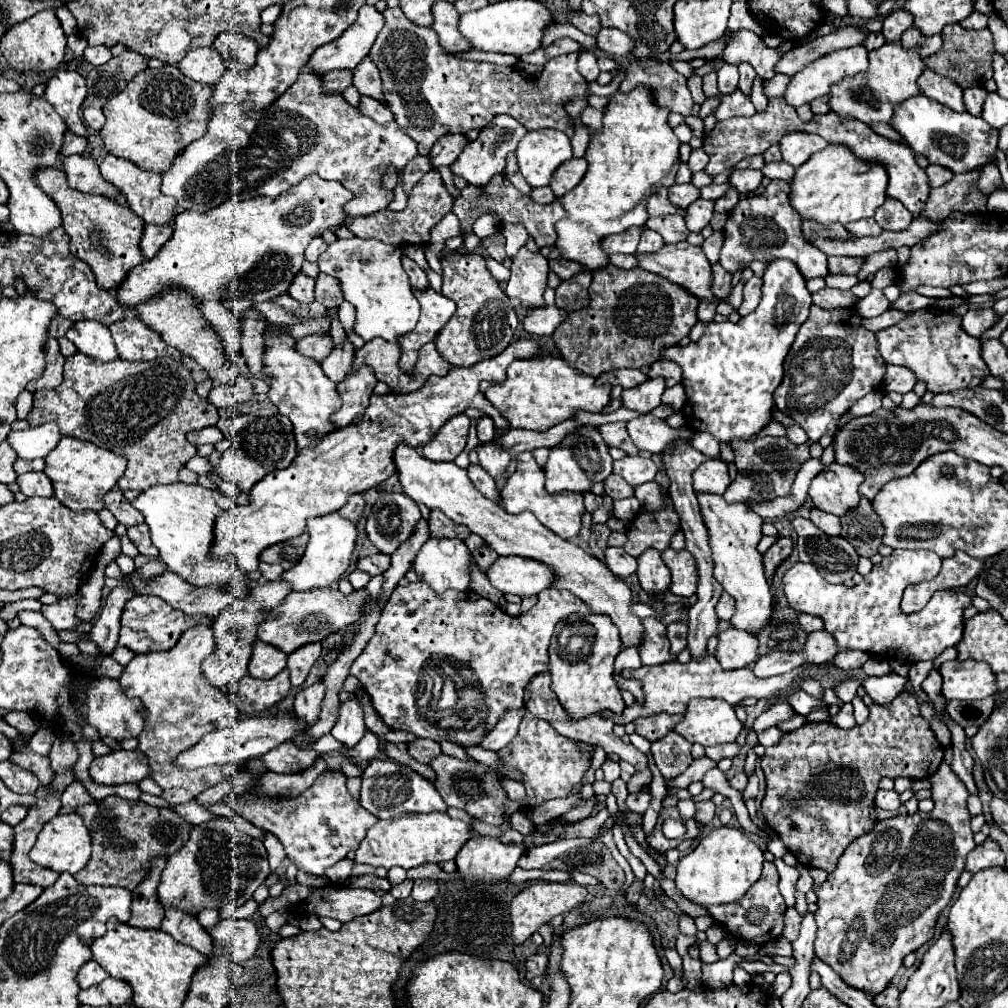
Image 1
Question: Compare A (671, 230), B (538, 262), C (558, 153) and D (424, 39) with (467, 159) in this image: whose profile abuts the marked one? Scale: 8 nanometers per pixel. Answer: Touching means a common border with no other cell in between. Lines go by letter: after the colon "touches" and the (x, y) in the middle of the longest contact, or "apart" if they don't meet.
A: apart
B: apart
C: touches (520, 140)
D: touches (509, 116)

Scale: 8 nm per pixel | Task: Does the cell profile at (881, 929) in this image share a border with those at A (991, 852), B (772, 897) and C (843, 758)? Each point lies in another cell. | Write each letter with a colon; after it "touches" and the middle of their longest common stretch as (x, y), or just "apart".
A: touches (967, 855)
B: apart
C: touches (849, 844)

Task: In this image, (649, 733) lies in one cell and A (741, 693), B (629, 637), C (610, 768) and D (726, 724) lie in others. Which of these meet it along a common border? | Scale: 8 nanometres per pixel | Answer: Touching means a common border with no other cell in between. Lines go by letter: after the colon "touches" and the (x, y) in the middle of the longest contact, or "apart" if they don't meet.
A: touches (656, 713)
B: apart
C: apart
D: touches (677, 722)

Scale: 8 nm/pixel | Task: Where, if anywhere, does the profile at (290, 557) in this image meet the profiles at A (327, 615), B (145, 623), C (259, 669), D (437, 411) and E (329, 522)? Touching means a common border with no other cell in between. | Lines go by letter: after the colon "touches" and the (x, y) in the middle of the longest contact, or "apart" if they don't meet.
A: apart
B: apart
C: apart
D: touches (278, 542)
E: touches (303, 553)

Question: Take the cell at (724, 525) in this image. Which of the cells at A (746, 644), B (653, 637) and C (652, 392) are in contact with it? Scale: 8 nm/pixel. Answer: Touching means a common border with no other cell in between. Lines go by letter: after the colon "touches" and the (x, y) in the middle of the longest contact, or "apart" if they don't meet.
A: touches (740, 629)
B: apart
C: apart

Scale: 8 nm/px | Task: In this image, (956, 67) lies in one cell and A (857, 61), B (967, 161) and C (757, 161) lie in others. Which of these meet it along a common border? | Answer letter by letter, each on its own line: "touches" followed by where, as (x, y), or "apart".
A: apart
B: apart
C: apart

